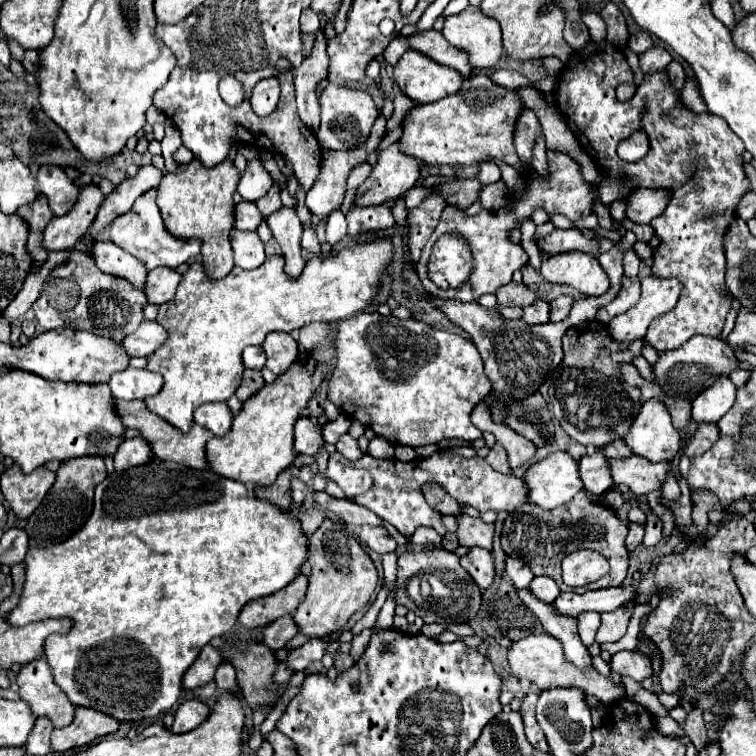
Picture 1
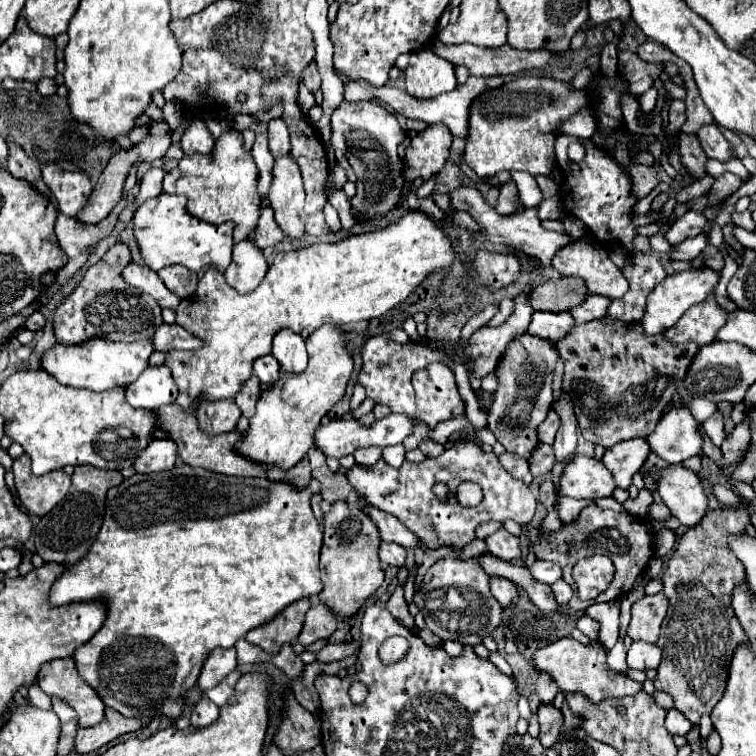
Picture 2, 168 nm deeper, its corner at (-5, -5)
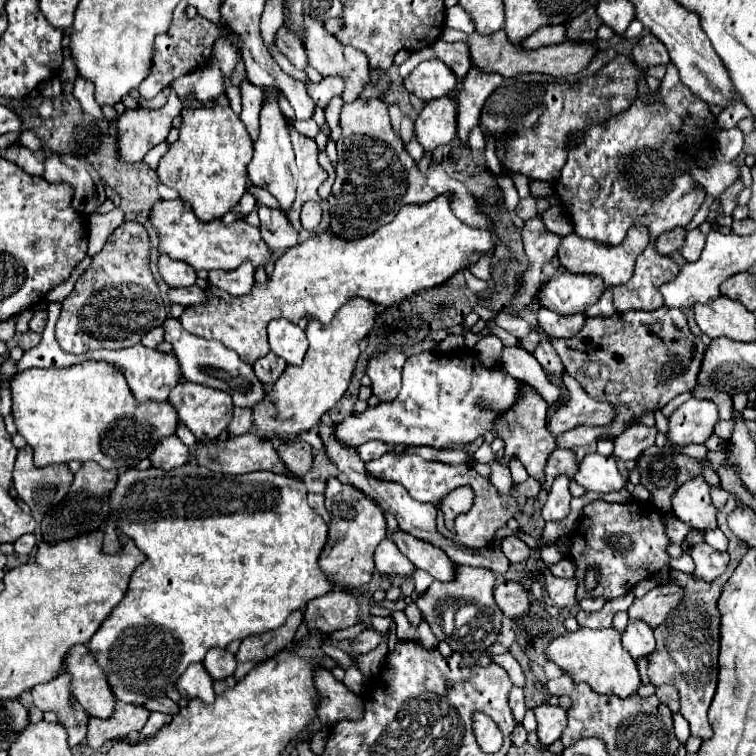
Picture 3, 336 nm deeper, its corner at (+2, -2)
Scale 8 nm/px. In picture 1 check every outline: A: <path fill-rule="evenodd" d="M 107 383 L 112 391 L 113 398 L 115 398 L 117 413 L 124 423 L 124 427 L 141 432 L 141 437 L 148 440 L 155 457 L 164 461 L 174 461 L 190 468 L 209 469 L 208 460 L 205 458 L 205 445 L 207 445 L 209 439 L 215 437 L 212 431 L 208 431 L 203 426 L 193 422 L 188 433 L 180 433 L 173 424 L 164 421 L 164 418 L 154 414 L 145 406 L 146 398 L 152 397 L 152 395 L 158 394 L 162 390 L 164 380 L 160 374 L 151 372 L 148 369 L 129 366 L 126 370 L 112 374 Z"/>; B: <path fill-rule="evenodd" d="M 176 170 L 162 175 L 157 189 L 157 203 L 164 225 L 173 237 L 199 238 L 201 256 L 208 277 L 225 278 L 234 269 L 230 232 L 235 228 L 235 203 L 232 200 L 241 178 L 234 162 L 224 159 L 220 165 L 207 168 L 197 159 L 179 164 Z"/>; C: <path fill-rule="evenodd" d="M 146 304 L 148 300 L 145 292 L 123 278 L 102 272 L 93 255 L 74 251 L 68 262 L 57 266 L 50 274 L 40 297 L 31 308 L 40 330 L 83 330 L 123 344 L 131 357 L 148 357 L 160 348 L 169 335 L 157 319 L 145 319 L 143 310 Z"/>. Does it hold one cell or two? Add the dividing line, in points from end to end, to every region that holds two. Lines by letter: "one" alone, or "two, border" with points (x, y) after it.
A: two, border (115, 399), (129, 400), (136, 398), (144, 401)
B: one
C: two, border (145, 319), (133, 332), (121, 342)

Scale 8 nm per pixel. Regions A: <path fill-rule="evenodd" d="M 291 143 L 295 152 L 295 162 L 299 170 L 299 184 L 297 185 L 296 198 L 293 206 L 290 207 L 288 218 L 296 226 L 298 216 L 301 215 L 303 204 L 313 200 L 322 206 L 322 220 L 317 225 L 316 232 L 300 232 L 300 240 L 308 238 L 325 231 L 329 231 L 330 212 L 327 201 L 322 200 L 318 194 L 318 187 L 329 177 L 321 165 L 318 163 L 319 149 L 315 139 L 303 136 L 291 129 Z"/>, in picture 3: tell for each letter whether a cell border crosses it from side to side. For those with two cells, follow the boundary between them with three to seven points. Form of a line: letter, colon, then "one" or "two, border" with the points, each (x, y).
A: one

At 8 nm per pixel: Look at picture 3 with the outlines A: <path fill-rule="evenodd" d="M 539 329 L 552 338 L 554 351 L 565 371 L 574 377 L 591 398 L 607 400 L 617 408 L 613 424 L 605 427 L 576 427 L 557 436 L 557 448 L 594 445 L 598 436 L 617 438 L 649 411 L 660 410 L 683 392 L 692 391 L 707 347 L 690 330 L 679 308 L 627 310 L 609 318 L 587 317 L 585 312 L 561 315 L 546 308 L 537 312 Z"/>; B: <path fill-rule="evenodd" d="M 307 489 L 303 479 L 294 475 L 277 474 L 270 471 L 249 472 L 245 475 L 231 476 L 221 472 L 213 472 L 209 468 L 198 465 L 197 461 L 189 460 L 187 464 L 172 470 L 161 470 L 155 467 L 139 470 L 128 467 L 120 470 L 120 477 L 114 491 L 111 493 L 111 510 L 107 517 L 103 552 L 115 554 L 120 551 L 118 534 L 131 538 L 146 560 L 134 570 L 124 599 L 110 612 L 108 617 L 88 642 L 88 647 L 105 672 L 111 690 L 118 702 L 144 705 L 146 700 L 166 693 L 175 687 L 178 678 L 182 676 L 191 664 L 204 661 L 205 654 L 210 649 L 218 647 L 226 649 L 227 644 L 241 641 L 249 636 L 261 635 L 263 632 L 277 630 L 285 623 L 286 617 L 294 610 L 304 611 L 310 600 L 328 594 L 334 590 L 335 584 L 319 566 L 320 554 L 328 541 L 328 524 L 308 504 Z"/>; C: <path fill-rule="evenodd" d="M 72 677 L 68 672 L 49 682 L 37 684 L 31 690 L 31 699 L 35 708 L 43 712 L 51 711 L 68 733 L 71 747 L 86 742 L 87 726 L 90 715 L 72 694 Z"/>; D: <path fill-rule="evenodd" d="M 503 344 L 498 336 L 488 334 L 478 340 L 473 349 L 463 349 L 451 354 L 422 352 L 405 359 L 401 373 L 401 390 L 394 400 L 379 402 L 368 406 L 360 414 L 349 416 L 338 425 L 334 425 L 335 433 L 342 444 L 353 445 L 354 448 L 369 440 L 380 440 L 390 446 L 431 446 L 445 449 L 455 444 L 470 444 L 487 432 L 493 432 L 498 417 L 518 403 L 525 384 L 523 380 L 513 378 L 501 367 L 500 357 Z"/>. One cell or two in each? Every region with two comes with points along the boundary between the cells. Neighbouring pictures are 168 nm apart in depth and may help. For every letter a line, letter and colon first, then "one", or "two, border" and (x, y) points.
A: two, border (587, 317), (584, 325), (576, 335), (554, 339)
B: one
C: one
D: two, border (473, 349), (483, 364), (499, 366)

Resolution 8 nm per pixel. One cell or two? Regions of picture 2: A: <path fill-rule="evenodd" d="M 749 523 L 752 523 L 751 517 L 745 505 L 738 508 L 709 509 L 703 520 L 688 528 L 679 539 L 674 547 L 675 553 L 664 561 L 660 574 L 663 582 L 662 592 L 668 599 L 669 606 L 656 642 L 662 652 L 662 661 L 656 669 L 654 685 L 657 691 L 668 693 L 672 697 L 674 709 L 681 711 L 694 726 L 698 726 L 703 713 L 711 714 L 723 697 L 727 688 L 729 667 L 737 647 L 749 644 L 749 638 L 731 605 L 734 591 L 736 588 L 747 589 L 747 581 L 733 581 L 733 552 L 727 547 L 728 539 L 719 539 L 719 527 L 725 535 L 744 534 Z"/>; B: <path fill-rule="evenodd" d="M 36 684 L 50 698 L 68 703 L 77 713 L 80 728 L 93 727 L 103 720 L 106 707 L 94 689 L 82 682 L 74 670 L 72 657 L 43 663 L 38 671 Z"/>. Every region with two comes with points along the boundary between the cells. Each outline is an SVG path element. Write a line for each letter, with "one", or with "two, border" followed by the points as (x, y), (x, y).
A: one
B: one

